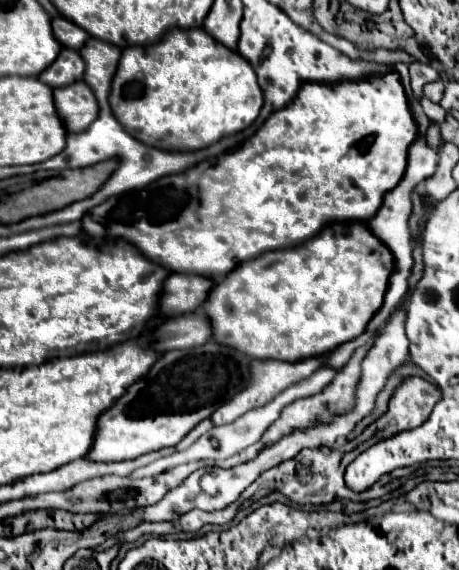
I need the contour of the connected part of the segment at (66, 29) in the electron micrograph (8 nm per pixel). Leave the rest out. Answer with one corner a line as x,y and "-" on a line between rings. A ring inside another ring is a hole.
55,18
53,20
53,34
59,38
59,42
63,46
71,46
75,50
83,48
85,40
89,38
89,34
83,28
79,28
75,22
71,22
67,18

